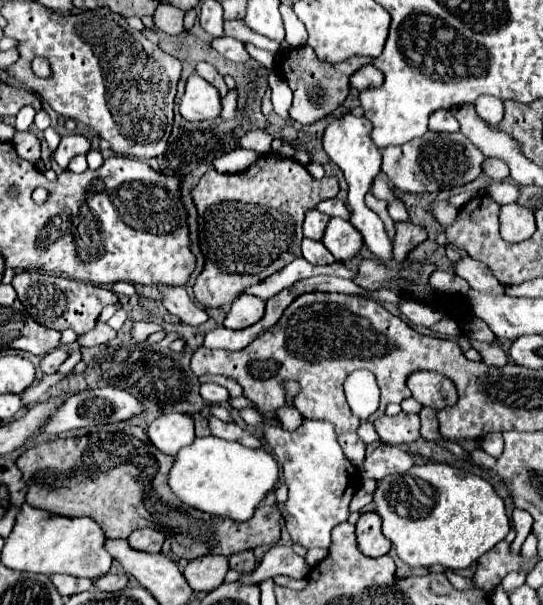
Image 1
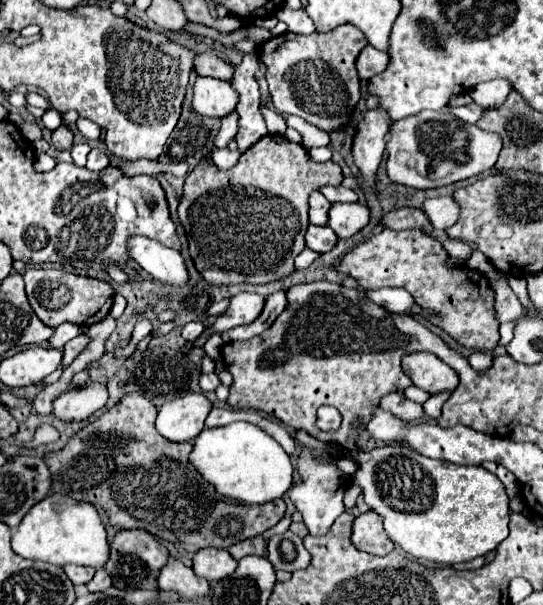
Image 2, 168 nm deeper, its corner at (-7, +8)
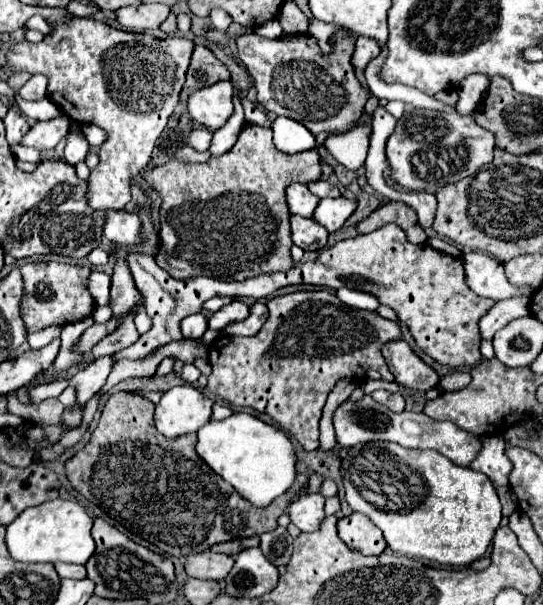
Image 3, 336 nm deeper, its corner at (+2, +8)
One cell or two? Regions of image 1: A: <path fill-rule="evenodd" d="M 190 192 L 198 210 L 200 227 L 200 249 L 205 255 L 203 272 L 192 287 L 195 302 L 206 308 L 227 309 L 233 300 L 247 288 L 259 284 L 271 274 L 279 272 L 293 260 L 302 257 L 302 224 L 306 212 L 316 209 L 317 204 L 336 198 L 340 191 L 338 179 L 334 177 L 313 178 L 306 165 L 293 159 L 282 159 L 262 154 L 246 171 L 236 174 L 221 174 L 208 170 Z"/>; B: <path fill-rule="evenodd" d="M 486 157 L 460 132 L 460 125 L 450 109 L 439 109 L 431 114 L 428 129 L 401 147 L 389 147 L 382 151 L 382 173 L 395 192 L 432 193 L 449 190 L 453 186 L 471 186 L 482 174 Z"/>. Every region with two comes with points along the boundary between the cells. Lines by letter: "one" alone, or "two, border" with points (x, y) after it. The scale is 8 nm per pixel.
A: one
B: two, border (428, 130), (437, 132), (459, 131)

